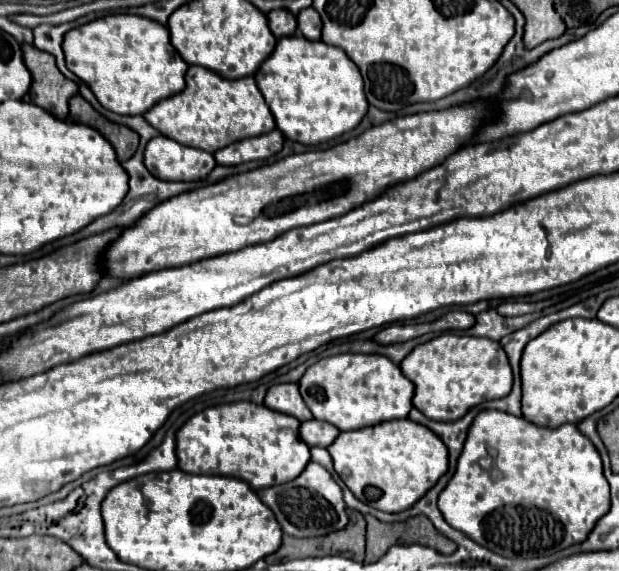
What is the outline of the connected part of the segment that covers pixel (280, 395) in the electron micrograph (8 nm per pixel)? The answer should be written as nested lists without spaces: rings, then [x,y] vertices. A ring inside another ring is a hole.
[[[285,382],[285,384],[273,384],[267,390],[265,396],[265,406],[289,416],[295,416],[297,420],[305,422],[311,420],[313,414],[311,410],[305,406],[301,394],[299,394],[299,386],[293,382]]]

